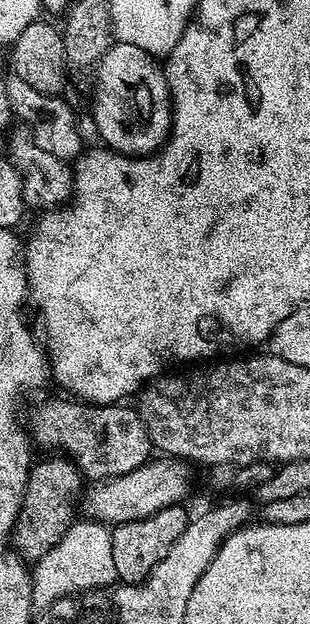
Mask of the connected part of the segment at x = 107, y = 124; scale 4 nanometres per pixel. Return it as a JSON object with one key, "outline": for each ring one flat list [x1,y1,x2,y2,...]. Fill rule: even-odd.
{"outline":[[112,42,104,56,94,68,96,89,92,92,92,120,96,123,96,132,103,143,114,152,123,156,150,156,160,151,160,147,172,131,172,95,168,89,168,74,161,61,138,46,126,42]]}

